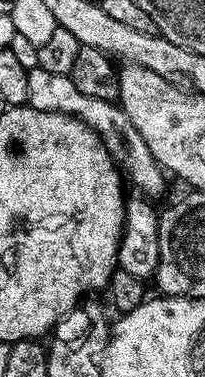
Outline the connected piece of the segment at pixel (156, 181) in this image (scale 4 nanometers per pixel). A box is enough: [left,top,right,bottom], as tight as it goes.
[27,65,169,200]

